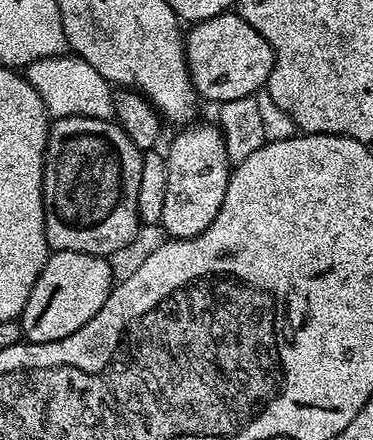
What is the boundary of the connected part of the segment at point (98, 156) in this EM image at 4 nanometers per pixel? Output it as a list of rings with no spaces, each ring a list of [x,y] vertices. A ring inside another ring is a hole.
[[[61,116],[51,121],[48,129],[48,149],[44,155],[44,229],[46,230],[46,238],[48,239],[48,247],[52,252],[81,252],[82,254],[94,254],[105,258],[112,258],[115,252],[120,252],[132,239],[136,236],[136,231],[142,228],[140,223],[140,215],[138,214],[138,185],[142,183],[142,152],[136,148],[135,143],[124,132],[120,124],[112,120],[99,120],[98,118],[82,118],[81,116]]]

